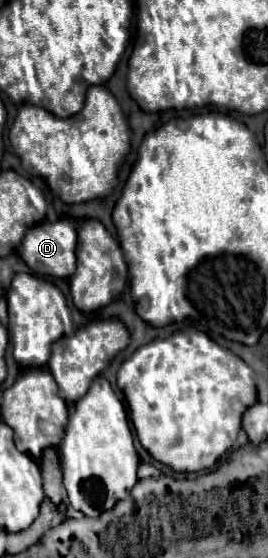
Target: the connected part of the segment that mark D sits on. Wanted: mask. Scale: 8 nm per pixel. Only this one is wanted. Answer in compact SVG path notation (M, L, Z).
M61 218L55 223L41 223L29 229L18 247L20 257L29 265L31 271L39 275L51 277L71 277L75 273L75 247L77 247L77 231L67 218Z

